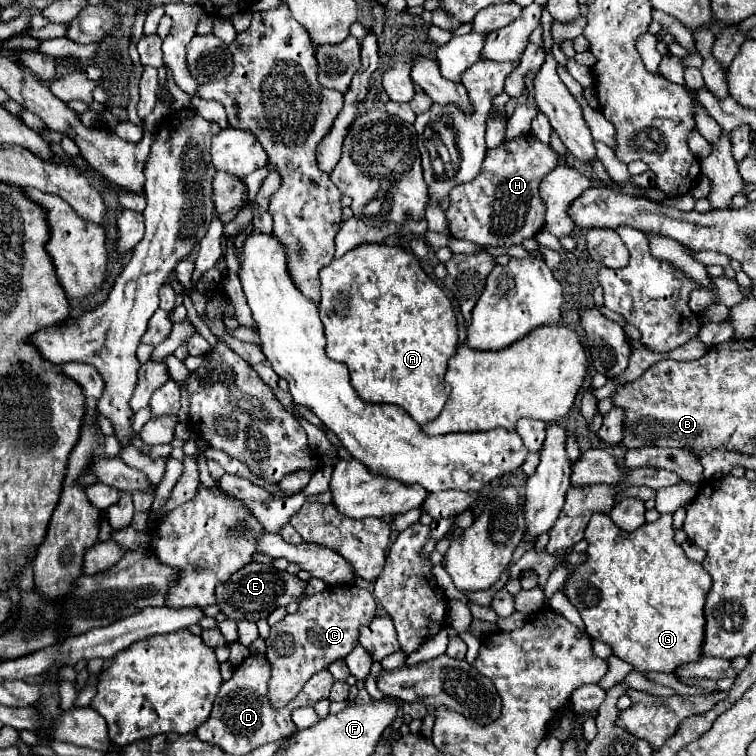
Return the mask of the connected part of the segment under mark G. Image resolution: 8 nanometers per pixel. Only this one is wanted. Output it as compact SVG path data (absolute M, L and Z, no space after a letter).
M593 514L591 522L589 522L589 526L587 526L587 530L585 530L585 540L589 542L587 562L575 568L573 576L569 578L569 582L567 582L565 588L563 588L565 596L577 606L577 610L579 610L583 622L585 622L585 632L587 632L591 638L597 638L597 640L609 644L609 646L613 648L615 656L619 656L621 660L629 662L635 670L645 672L645 674L647 674L647 672L667 672L667 674L671 674L671 672L675 672L679 666L689 664L689 662L697 662L697 660L703 656L703 650L701 650L701 648L703 648L701 644L703 644L703 638L705 638L705 614L703 614L703 606L705 606L705 598L707 598L707 592L711 590L711 582L713 582L713 580L711 580L711 576L705 572L705 568L703 568L701 564L691 562L691 560L685 556L683 548L675 544L671 520L673 520L673 514L661 514L661 518L659 518L657 522L653 522L653 524L643 524L643 526L639 526L639 530L635 530L633 534L629 534L629 532L623 532L621 528L617 528L617 526L611 522L611 518L609 518L607 514Z

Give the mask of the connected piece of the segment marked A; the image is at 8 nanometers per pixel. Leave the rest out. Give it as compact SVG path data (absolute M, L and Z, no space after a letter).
M363 244L347 256L335 258L321 270L319 318L325 326L327 356L349 368L351 386L361 400L401 406L421 426L439 416L447 402L447 392L441 386L443 376L449 358L457 350L457 320L449 298L423 272L411 252L399 246Z

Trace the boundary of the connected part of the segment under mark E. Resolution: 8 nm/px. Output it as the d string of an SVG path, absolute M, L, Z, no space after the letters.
M249 562L247 566L237 570L237 574L233 574L229 578L229 582L219 584L215 588L215 598L217 598L215 604L225 614L227 620L241 622L245 618L245 620L259 622L259 620L267 618L275 608L287 606L289 602L299 602L303 598L305 584L307 582L299 580L297 576L287 574L285 570L275 570L275 568L269 570L269 564Z

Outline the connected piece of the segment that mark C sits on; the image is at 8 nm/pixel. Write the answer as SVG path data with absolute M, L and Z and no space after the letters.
M355 584L327 586L327 590L303 598L295 614L287 614L281 622L271 626L271 634L265 640L265 658L271 664L269 702L271 708L287 706L305 686L305 682L319 670L325 670L331 662L345 658L355 646L359 626L369 624L377 616L375 598Z

